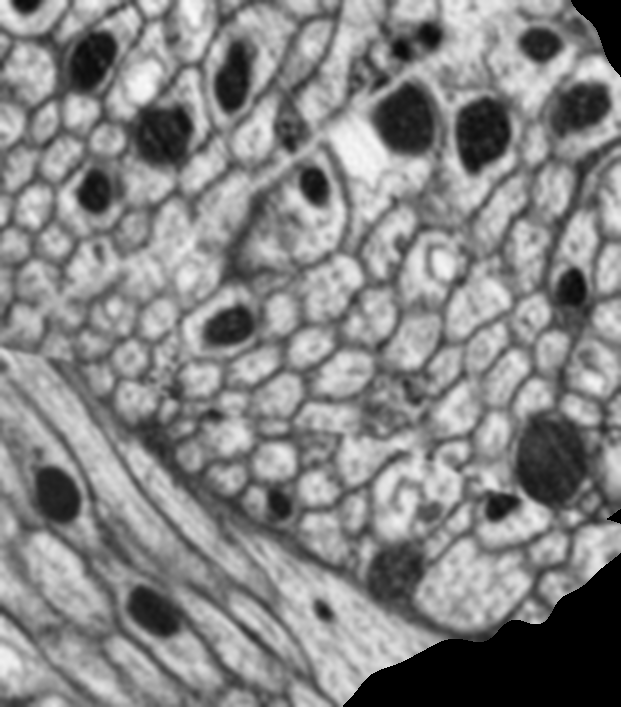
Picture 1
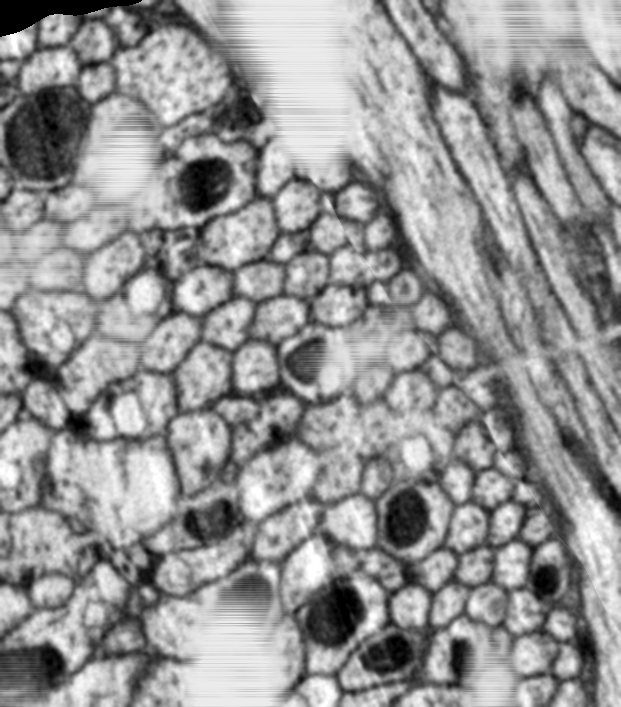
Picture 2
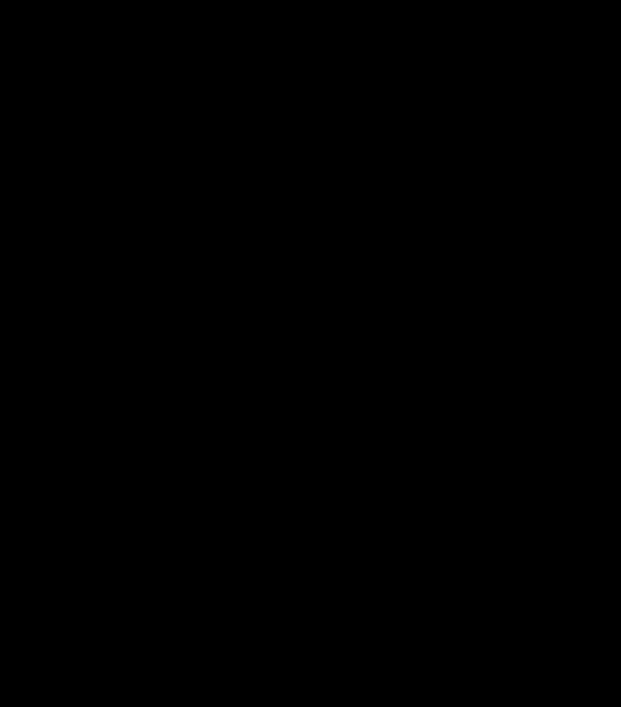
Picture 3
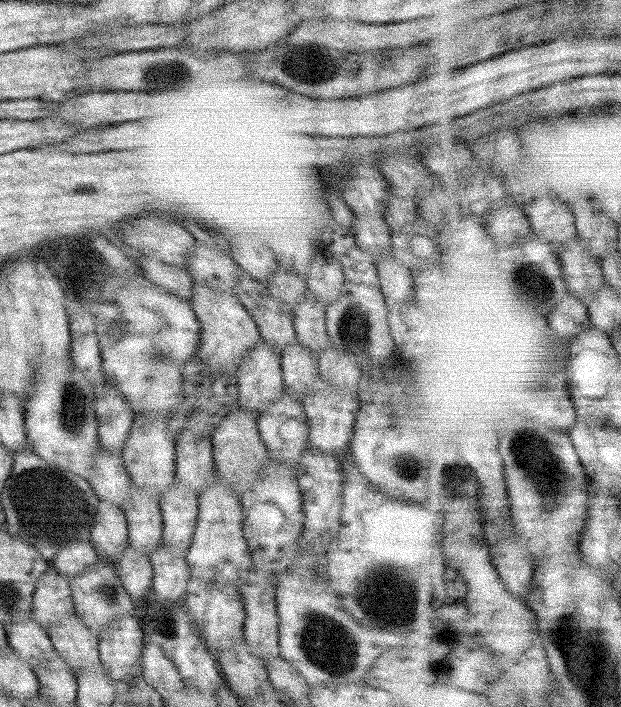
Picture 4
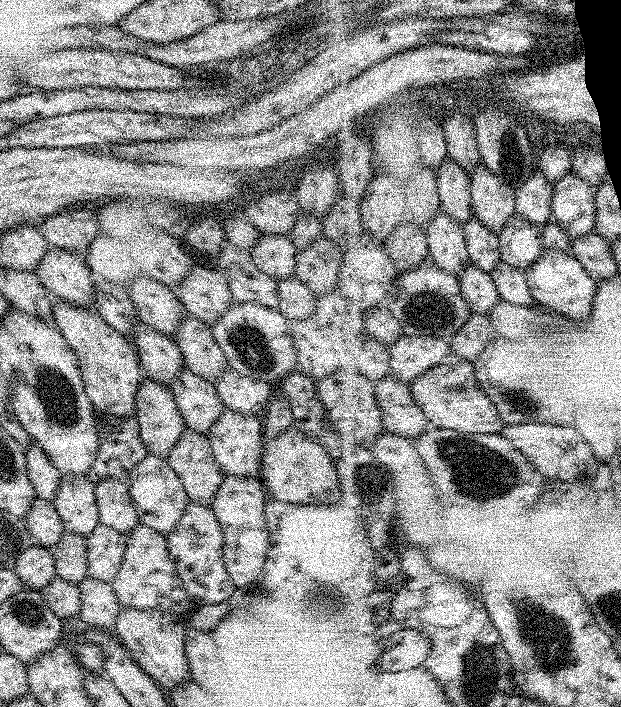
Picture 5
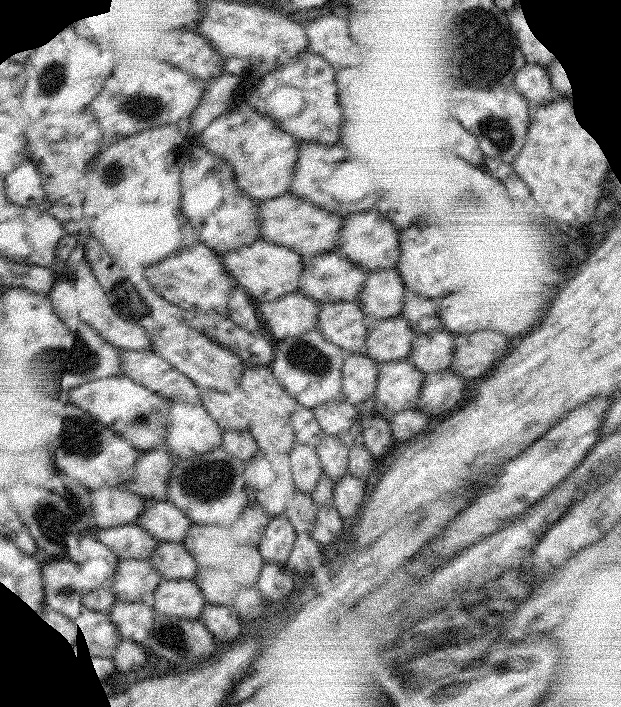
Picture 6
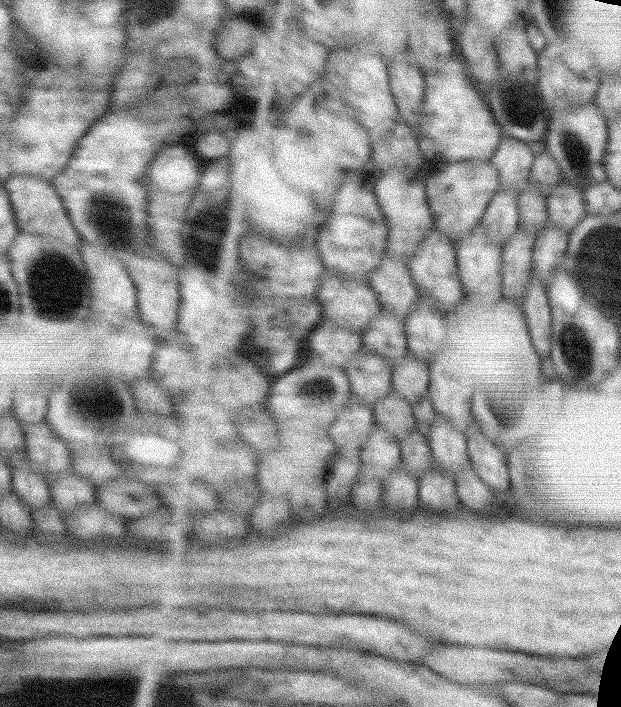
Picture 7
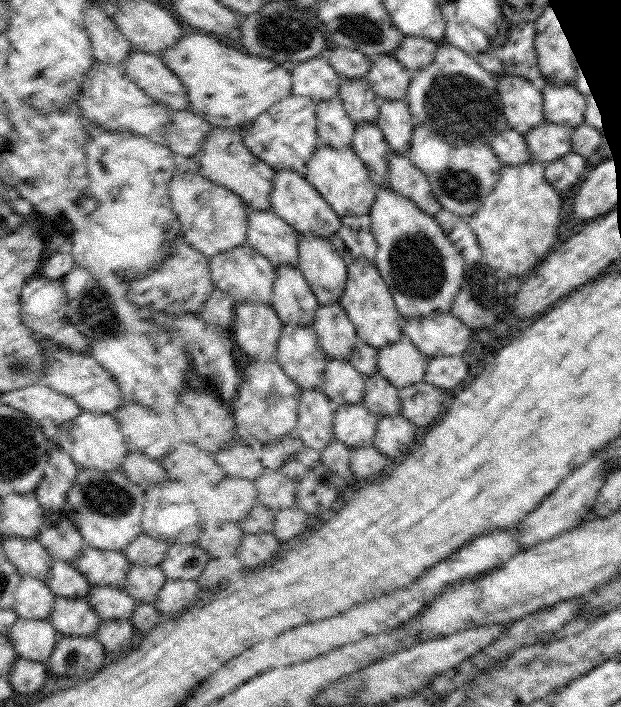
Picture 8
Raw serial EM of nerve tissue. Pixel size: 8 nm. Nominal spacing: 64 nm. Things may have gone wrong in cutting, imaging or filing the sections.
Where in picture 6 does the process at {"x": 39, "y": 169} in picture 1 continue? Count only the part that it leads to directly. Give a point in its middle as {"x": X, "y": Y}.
{"x": 162, "y": 524}

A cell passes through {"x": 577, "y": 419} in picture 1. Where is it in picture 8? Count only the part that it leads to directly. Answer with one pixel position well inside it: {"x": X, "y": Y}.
{"x": 414, "y": 54}

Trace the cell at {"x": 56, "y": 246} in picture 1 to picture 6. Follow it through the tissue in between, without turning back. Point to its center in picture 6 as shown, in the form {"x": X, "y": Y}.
{"x": 248, "y": 527}

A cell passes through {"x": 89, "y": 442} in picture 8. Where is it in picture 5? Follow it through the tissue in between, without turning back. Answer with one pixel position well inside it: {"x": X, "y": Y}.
{"x": 415, "y": 355}

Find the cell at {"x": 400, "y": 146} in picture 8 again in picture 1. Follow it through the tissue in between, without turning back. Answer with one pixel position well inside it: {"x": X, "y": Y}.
{"x": 490, "y": 439}

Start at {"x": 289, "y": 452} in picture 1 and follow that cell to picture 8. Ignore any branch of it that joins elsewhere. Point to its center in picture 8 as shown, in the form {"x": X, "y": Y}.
{"x": 382, "y": 399}

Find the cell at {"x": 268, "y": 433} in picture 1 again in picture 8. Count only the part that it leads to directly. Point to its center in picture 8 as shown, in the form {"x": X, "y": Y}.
{"x": 341, "y": 383}

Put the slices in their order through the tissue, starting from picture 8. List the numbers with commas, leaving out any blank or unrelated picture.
8, 7, 2, 6, 5, 4, 1

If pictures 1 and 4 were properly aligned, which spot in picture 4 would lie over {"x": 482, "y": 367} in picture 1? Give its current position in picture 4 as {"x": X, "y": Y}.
{"x": 166, "y": 495}

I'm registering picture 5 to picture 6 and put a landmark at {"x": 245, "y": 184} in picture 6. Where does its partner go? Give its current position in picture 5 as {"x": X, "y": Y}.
{"x": 215, "y": 535}

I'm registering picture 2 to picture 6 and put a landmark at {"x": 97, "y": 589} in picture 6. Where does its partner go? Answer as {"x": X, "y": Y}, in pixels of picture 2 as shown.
{"x": 495, "y": 637}

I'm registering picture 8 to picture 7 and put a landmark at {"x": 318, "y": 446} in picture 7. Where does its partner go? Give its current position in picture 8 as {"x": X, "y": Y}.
{"x": 302, "y": 459}

